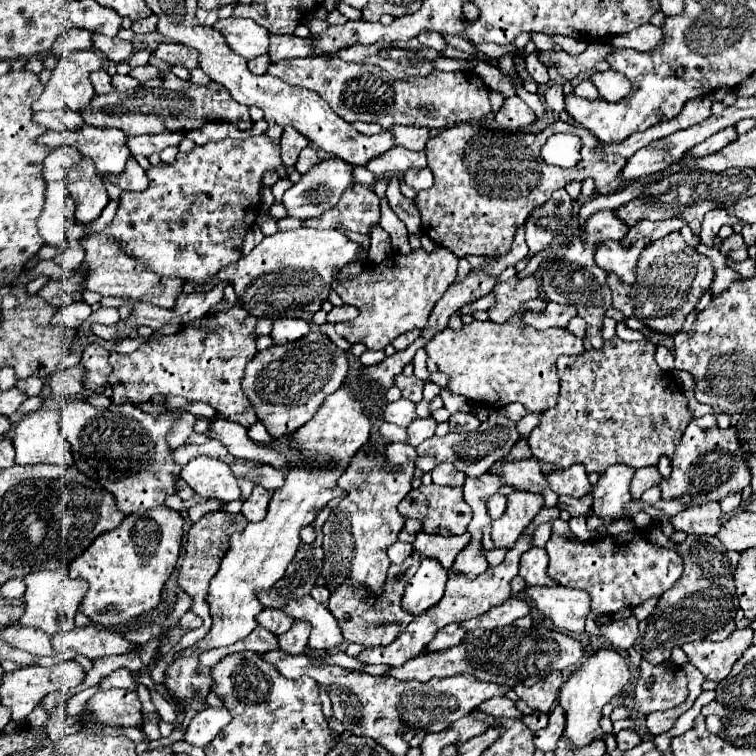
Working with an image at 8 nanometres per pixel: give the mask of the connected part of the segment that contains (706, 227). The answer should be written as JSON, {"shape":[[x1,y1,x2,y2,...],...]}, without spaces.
{"shape":[[724,208,722,210,710,210,702,220,700,242,706,246,714,246,714,238,718,236,718,230,722,226,734,226,734,224,738,224,738,218,732,218]]}

